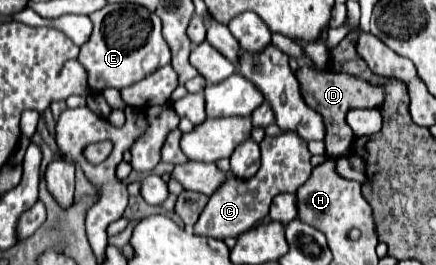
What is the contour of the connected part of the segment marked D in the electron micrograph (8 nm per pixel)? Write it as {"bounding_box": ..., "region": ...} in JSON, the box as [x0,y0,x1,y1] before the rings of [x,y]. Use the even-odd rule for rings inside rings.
{"bounding_box":[296,67,384,157],"region":[[[300,67],[296,77],[300,81],[300,91],[302,91],[304,101],[324,117],[326,155],[328,157],[346,157],[354,143],[354,133],[346,123],[346,113],[350,109],[358,109],[358,107],[380,107],[380,103],[384,101],[384,89],[370,85],[368,81],[348,75],[348,73],[328,71],[328,75],[320,75],[320,73],[312,71],[310,67]]]}

